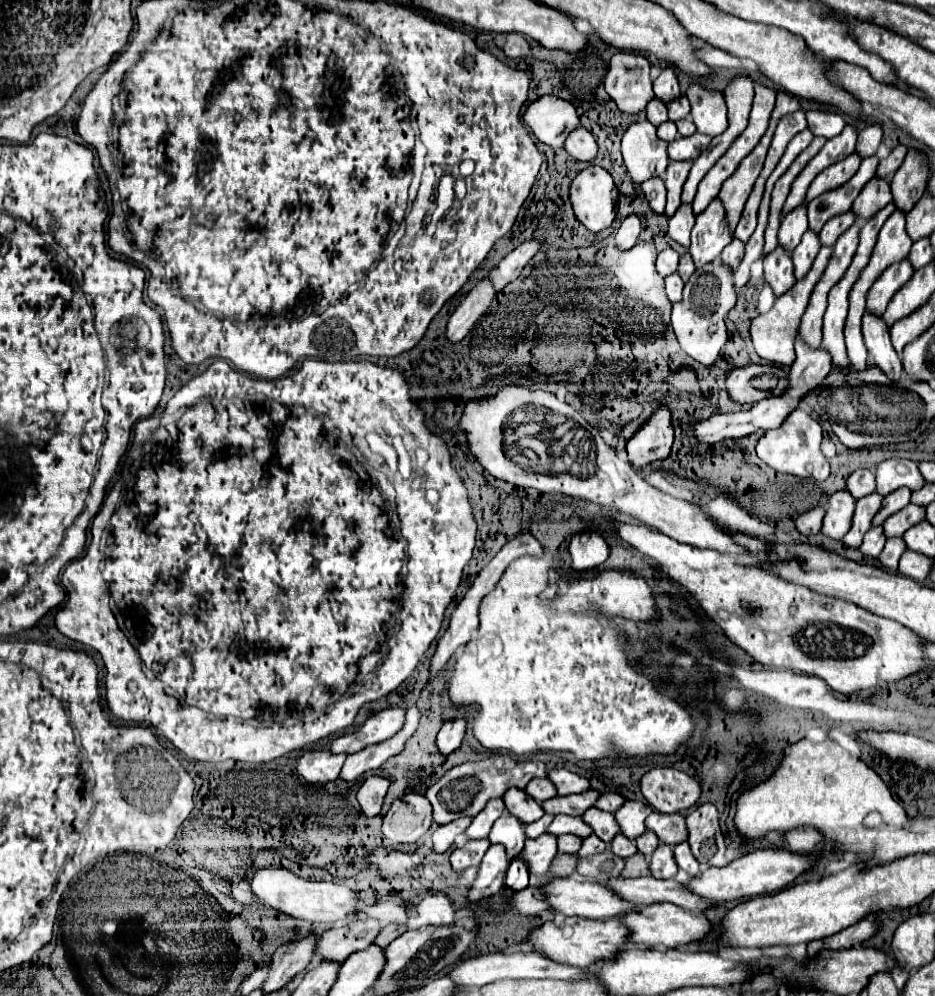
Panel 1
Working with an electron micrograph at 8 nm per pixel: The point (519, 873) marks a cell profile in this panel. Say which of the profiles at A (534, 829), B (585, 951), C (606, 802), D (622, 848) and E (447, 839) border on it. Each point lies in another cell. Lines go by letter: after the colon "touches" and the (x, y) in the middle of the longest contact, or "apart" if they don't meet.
A: apart
B: apart
C: apart
D: apart
E: apart

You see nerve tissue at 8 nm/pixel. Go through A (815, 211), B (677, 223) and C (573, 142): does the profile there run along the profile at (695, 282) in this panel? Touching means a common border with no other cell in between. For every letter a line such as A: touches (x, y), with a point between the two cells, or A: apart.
A: apart
B: apart
C: apart

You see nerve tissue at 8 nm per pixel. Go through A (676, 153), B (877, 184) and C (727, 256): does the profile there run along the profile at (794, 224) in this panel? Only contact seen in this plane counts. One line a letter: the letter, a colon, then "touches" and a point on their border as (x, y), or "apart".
A: apart
B: apart
C: apart

